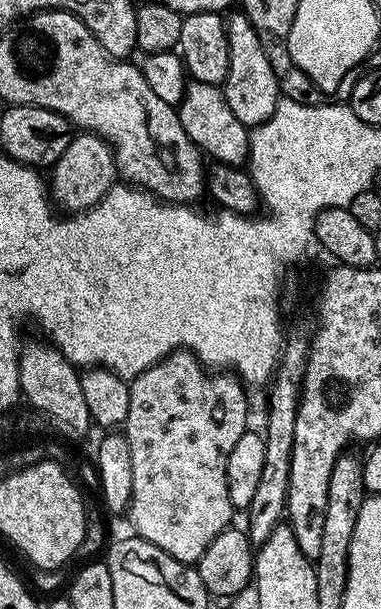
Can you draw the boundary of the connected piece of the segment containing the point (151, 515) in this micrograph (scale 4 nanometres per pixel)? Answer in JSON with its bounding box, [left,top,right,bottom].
[123,350,250,566]

